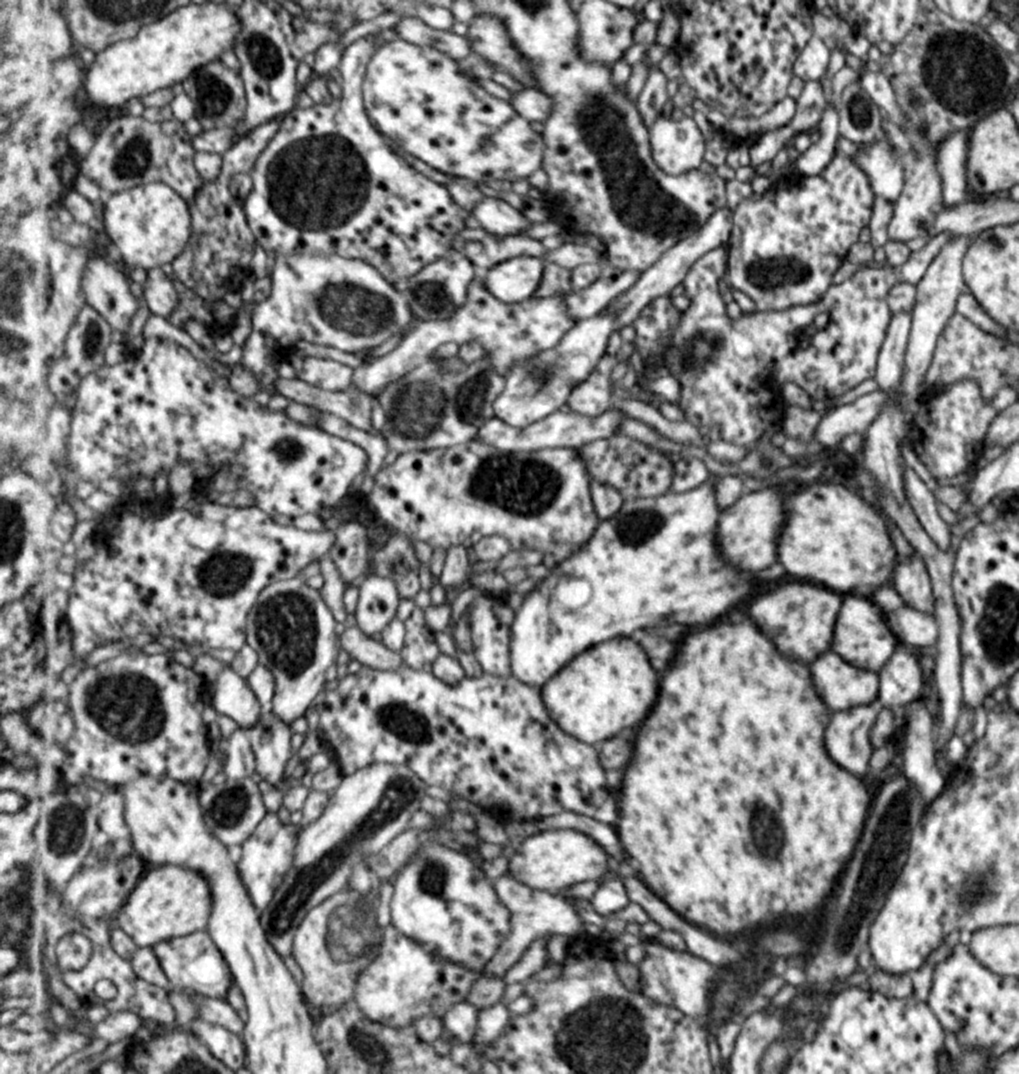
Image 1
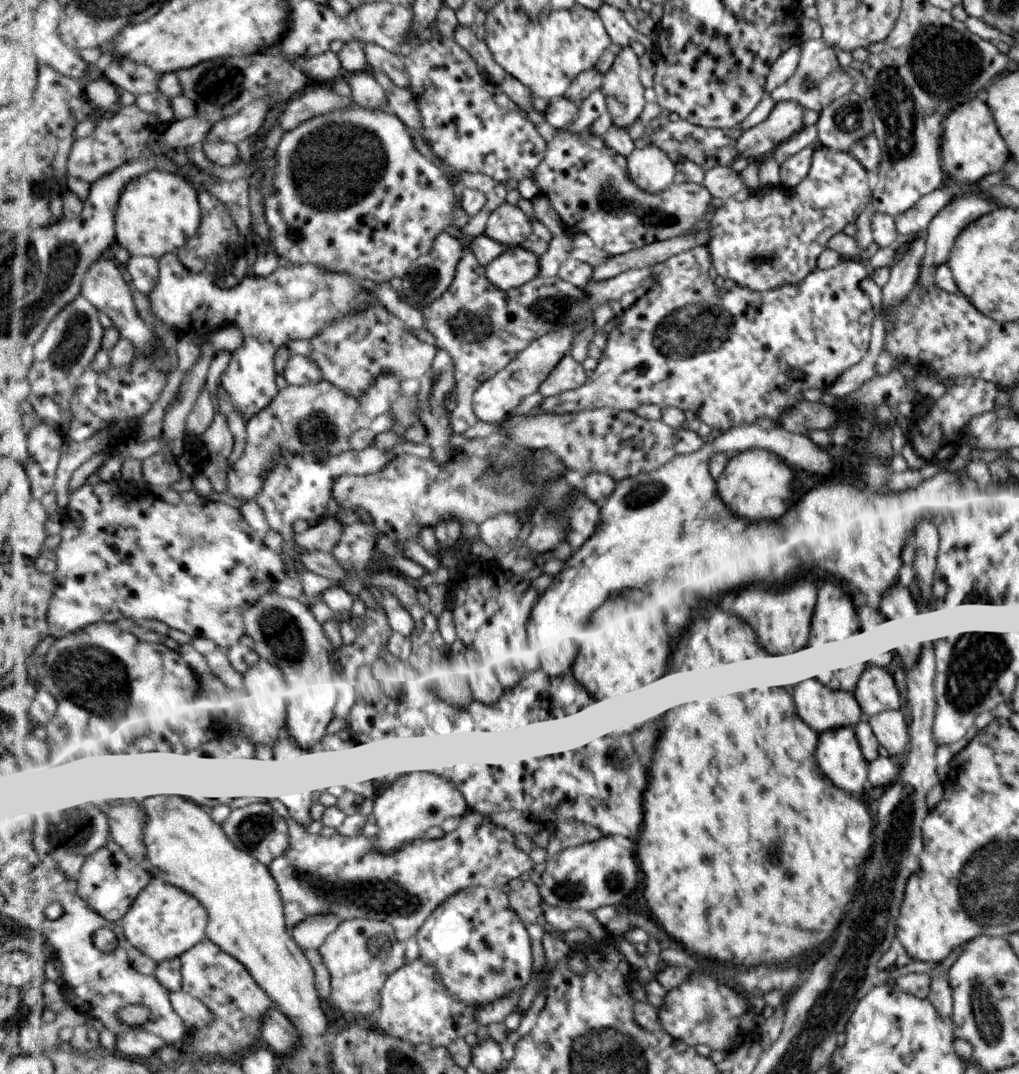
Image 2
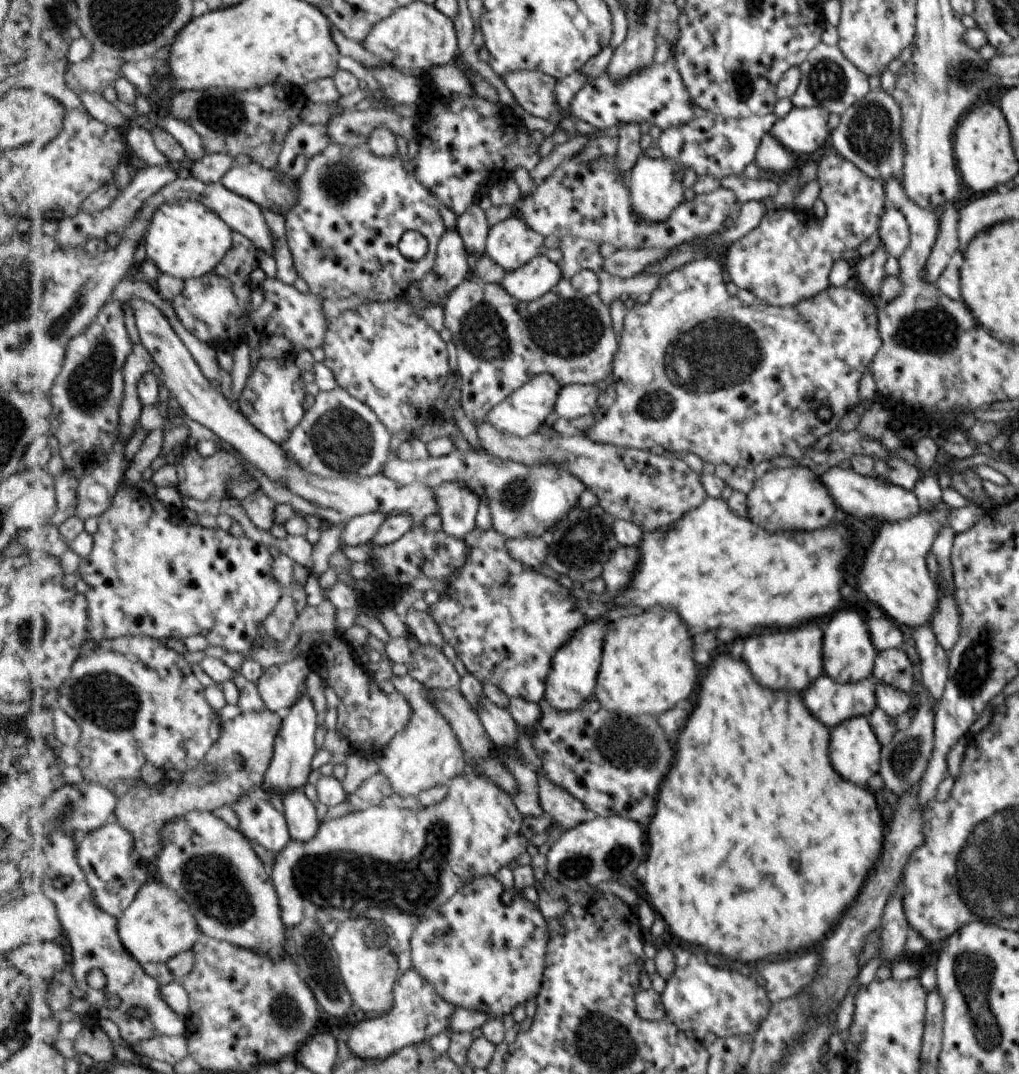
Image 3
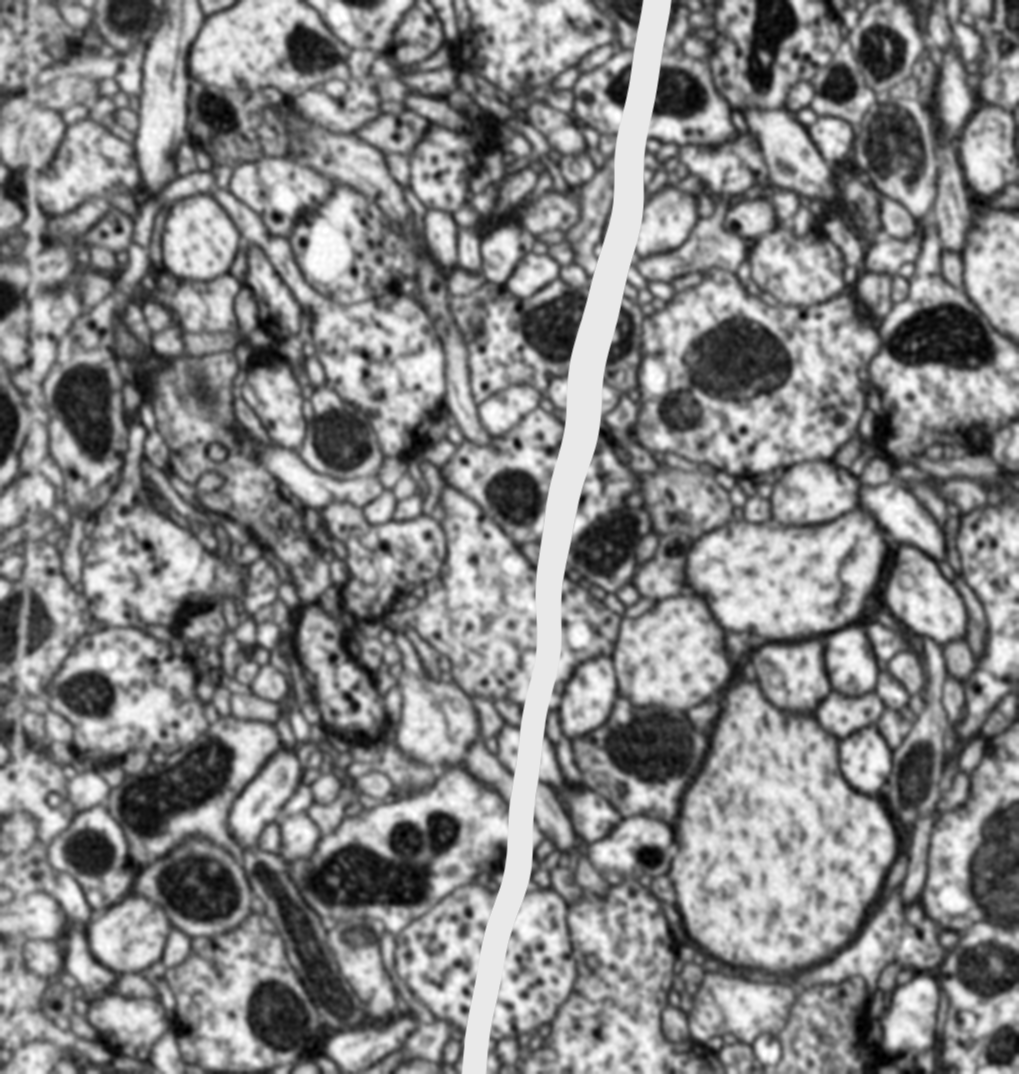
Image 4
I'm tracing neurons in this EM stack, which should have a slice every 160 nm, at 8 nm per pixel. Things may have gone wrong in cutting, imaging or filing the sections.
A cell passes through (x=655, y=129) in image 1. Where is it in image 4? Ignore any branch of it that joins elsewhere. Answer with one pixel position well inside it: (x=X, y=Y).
(x=667, y=221)

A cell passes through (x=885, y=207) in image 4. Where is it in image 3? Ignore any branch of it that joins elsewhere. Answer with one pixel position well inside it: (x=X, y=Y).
(x=893, y=229)

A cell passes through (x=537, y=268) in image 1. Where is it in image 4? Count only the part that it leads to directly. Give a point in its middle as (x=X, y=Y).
(x=537, y=270)

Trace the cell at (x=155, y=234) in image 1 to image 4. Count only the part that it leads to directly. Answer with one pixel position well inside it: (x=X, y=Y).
(x=201, y=240)

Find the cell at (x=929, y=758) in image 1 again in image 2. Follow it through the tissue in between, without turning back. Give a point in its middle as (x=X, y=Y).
(x=889, y=727)

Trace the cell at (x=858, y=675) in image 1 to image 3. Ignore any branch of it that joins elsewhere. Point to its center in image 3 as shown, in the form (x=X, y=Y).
(x=835, y=702)

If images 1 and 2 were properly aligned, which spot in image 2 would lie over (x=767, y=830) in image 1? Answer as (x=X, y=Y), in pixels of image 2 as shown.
(x=765, y=838)

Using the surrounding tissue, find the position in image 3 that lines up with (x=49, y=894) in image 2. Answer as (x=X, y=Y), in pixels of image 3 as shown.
(x=46, y=887)

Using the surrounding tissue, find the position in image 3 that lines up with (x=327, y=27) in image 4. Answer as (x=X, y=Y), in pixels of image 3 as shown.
(x=339, y=29)

